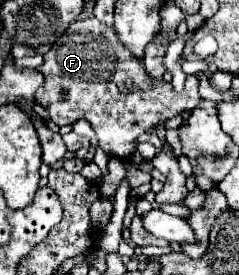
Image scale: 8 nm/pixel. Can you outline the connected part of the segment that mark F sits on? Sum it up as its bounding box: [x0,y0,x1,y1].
[34,16,202,160]

